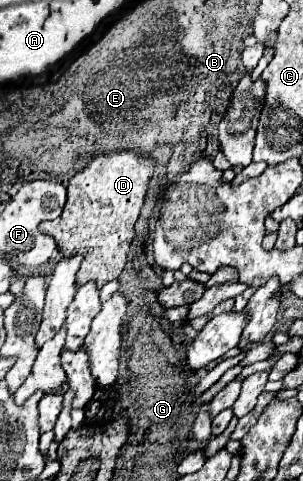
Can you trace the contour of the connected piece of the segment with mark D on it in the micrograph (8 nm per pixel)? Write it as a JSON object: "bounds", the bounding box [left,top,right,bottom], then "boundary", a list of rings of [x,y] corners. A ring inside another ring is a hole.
{"bounds":[41,150,155,288],"boundary":[[[129,150],[93,154],[87,166],[73,176],[73,208],[63,208],[57,220],[41,224],[41,232],[57,240],[63,256],[83,254],[83,264],[77,272],[79,286],[95,280],[101,288],[105,282],[119,278],[135,238],[135,222],[109,220],[109,216],[139,216],[153,168],[155,160],[151,156],[137,156]]]}

